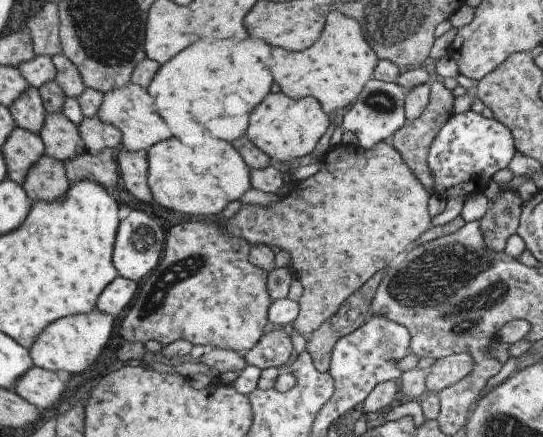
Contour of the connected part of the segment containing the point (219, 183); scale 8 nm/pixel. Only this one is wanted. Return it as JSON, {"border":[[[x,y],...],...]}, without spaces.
{"border":[[[176,138],[153,144],[146,150],[148,185],[153,202],[197,219],[214,219],[227,202],[251,188],[249,168],[238,152],[224,140],[208,140],[204,146],[188,148]]]}

